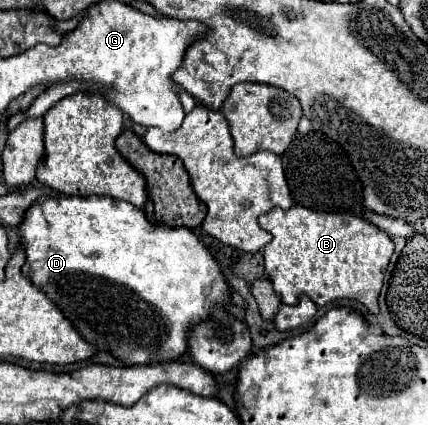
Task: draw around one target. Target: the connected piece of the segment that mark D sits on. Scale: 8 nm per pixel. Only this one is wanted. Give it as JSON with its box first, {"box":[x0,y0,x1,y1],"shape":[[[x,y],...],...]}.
{"box":[19,195,229,365],"shape":[[[97,195],[43,197],[27,211],[19,229],[27,253],[23,271],[61,307],[85,341],[95,341],[99,351],[109,351],[125,365],[177,359],[187,351],[187,331],[191,323],[201,321],[213,305],[225,305],[229,299],[229,285],[217,261],[189,229],[149,223],[141,209],[123,199]]]}

